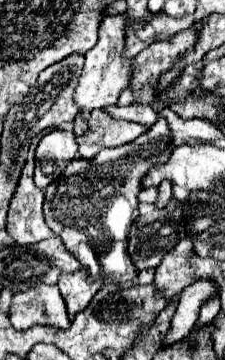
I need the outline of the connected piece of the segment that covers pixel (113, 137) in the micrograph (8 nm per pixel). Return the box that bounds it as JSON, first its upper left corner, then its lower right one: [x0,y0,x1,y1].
[78,109,146,157]

